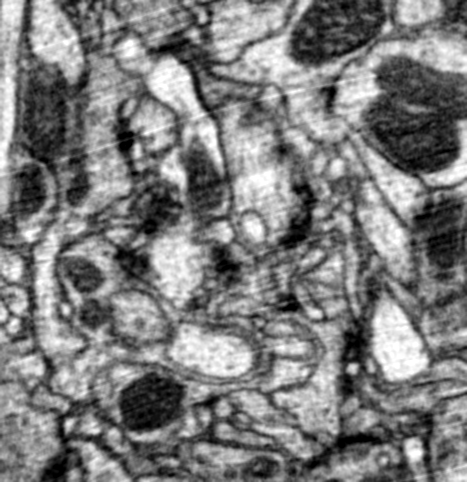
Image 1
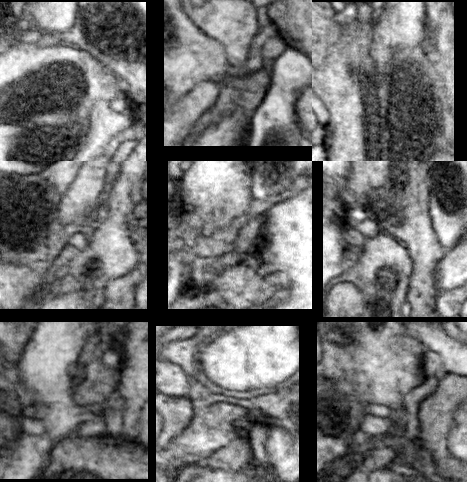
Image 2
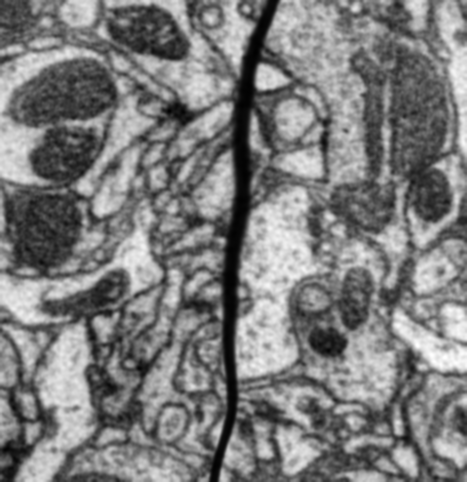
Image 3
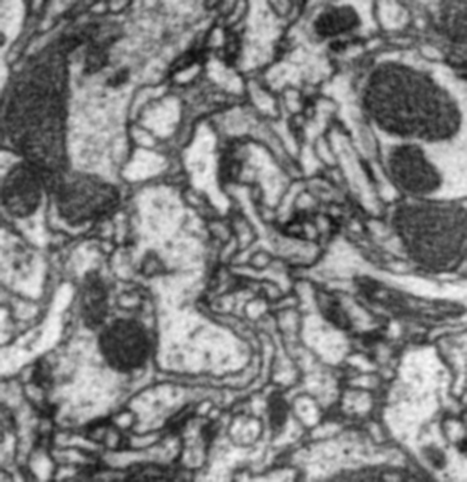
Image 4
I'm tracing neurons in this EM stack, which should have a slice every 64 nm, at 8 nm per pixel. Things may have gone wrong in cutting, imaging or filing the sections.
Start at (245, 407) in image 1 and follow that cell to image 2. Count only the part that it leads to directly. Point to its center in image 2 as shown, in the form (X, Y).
(214, 414)

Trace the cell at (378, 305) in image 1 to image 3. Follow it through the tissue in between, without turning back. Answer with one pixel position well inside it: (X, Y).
(65, 400)

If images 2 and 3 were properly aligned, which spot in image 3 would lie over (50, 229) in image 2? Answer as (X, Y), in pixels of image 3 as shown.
(71, 244)

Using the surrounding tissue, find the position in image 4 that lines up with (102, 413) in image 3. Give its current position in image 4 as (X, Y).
(376, 405)

